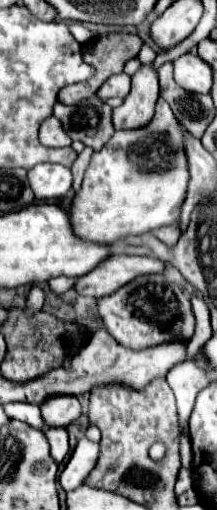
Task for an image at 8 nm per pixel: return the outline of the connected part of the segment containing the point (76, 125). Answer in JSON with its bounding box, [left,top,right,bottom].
[54,95,114,151]

